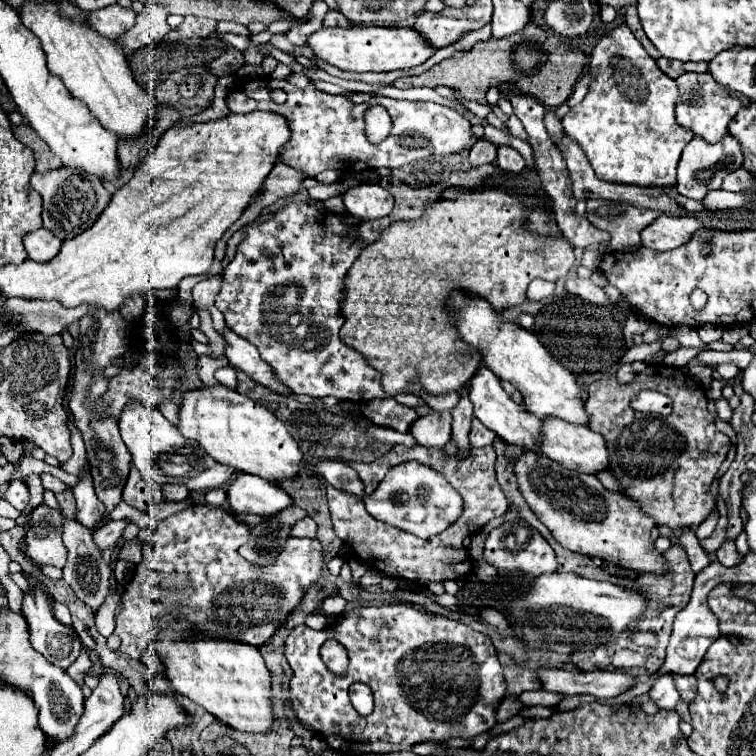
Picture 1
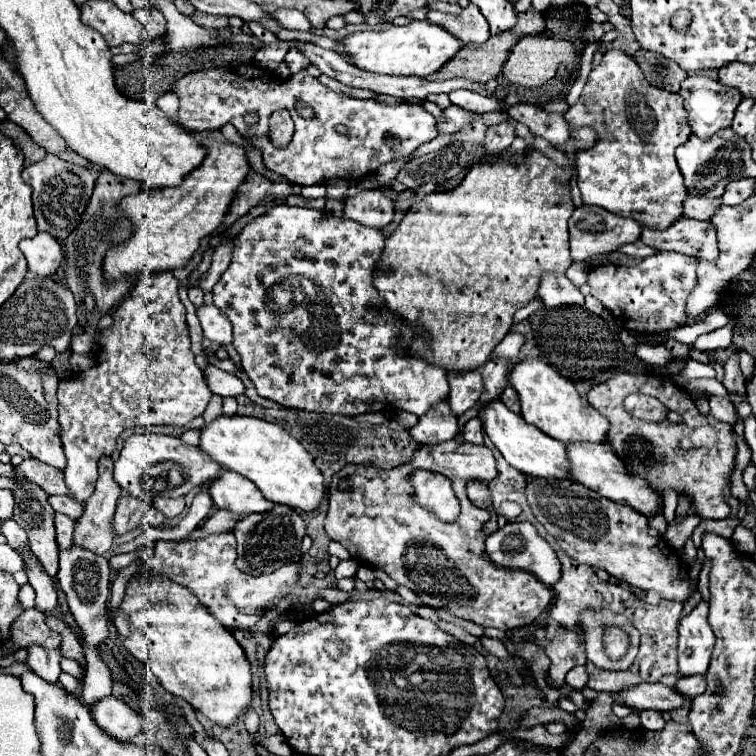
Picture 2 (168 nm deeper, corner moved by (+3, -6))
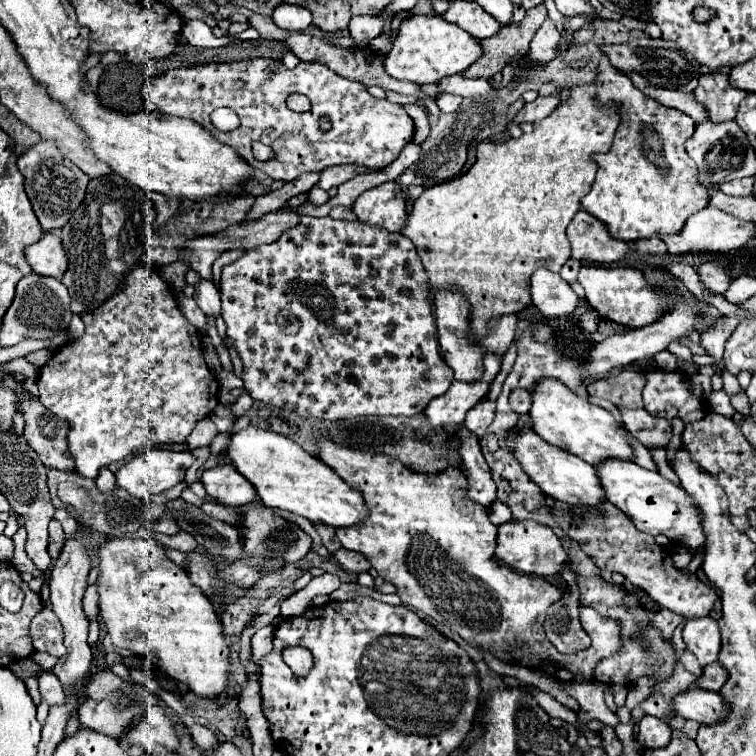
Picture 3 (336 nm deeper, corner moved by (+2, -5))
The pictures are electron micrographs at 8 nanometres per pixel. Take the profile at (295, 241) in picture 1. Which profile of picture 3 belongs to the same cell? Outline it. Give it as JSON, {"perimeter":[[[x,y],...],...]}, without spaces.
{"perimeter":[[[303,216],[301,224],[283,232],[283,236],[273,242],[253,250],[247,250],[239,260],[223,266],[221,274],[221,318],[227,324],[227,336],[231,344],[237,348],[243,360],[243,382],[245,390],[253,400],[271,404],[279,410],[309,414],[325,420],[341,420],[341,418],[357,418],[357,416],[415,416],[425,410],[425,406],[447,392],[453,380],[453,370],[445,364],[435,330],[435,318],[429,300],[429,284],[427,274],[423,270],[421,258],[409,238],[403,234],[393,234],[379,226],[369,226],[363,222],[345,222],[325,218]]]}

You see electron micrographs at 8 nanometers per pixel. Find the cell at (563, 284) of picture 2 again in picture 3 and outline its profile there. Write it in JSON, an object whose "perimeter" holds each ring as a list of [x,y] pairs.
{"perimeter":[[[545,268],[531,276],[531,300],[545,318],[571,314],[579,304],[579,298],[571,286],[559,274]]]}

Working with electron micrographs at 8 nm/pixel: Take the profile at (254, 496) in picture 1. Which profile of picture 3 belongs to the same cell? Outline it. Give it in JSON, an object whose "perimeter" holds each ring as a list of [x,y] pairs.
{"perimeter":[[[223,464],[205,470],[201,482],[207,494],[225,506],[237,508],[257,498],[253,486],[249,486],[249,480],[241,478],[241,474],[237,474],[237,468],[233,464]]]}

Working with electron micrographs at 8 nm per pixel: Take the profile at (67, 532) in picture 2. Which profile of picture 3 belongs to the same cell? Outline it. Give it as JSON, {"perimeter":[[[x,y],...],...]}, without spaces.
{"perimeter":[[[51,520],[51,524],[49,524],[49,546],[47,546],[49,556],[55,560],[57,554],[61,552],[61,548],[63,548],[63,528],[57,520]]]}

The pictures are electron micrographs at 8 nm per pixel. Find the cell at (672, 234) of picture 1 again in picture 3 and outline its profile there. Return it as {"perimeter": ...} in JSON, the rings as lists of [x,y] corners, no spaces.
{"perimeter":[[[709,206],[697,214],[693,214],[685,228],[679,234],[665,236],[663,242],[667,244],[669,254],[685,254],[685,252],[729,252],[737,248],[745,248],[747,242],[753,238],[755,226],[751,222],[741,222],[739,218],[733,218],[731,214],[723,214],[723,210],[717,210],[715,206]]]}

